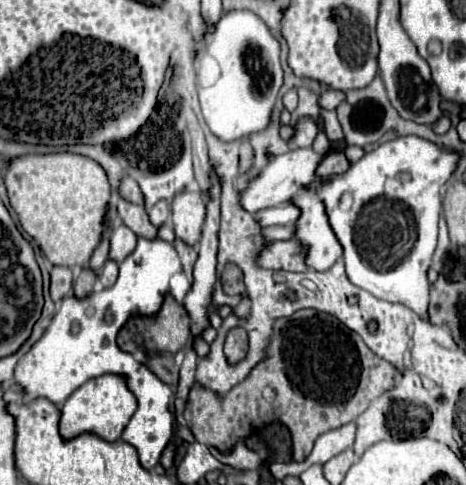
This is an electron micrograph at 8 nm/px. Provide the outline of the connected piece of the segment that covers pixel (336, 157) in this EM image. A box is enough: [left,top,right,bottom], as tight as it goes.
[316,149,350,179]

